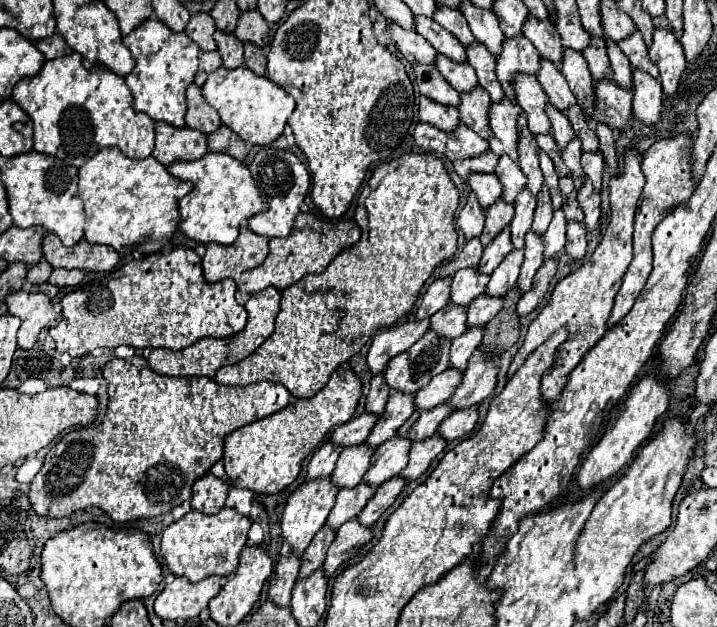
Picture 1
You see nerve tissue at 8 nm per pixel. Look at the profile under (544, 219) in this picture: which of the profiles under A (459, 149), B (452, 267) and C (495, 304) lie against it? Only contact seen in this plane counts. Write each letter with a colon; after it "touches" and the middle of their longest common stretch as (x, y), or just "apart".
A: apart
B: apart
C: apart

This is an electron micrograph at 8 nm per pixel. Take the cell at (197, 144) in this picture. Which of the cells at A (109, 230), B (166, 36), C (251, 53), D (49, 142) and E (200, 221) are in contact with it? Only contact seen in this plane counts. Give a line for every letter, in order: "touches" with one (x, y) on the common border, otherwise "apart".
A: touches (158, 161)
B: touches (169, 124)
C: apart
D: touches (154, 138)
E: touches (187, 160)

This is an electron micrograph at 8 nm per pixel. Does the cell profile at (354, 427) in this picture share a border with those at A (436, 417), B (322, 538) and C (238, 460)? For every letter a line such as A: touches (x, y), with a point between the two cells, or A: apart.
A: apart
B: apart
C: touches (338, 425)

